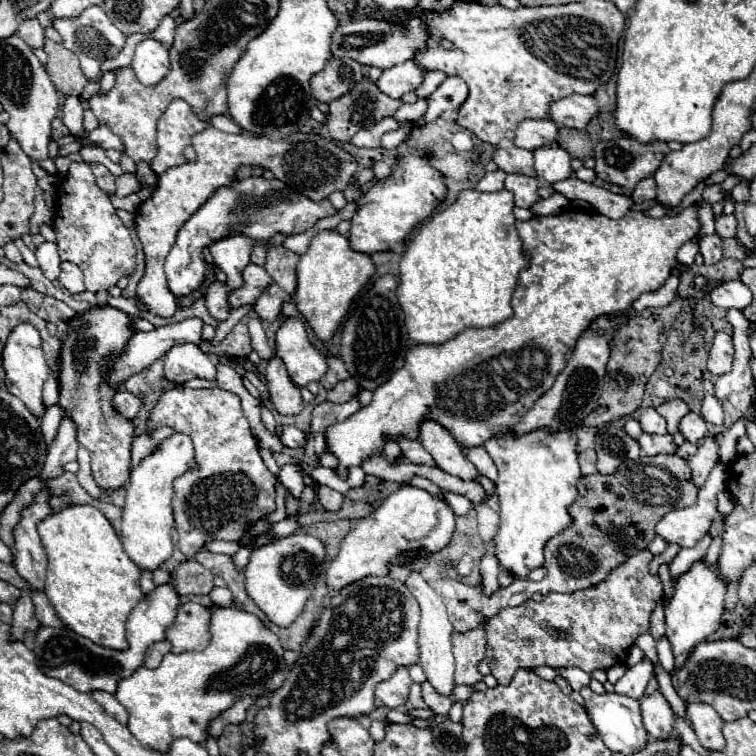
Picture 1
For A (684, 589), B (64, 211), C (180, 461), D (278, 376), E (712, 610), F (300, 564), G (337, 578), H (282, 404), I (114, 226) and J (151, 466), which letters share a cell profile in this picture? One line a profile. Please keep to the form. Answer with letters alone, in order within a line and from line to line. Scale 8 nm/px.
A E
B I
C J
D H
F
G

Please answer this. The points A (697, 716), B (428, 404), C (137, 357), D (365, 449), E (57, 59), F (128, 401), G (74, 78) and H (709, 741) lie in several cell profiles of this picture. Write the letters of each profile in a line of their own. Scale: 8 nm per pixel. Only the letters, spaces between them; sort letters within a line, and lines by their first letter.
A H
B D
C
E G
F

